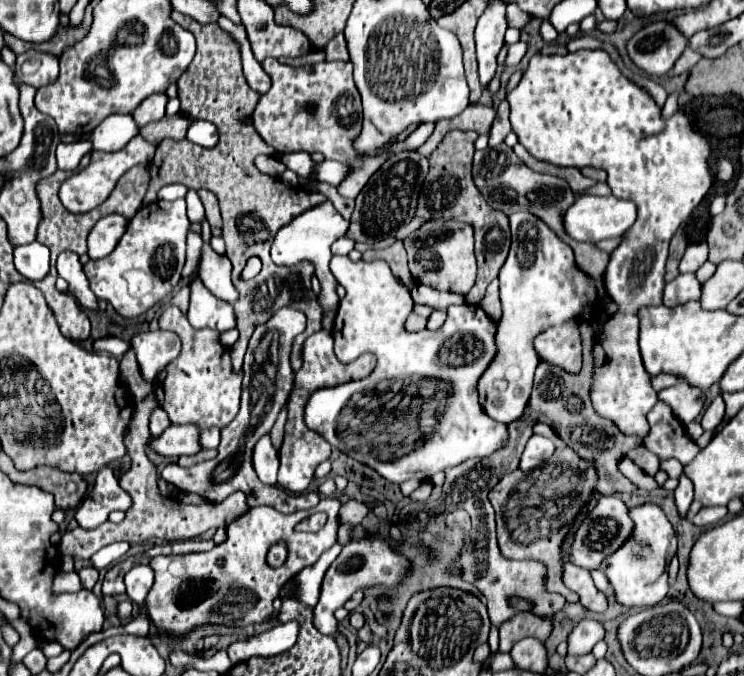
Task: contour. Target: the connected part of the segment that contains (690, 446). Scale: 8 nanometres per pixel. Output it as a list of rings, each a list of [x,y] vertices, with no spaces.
[[[659,401],[647,415],[649,419],[649,435],[645,435],[643,445],[653,451],[661,461],[677,459],[681,465],[687,465],[699,453],[699,447],[693,439],[685,435],[683,423],[673,415],[673,409]]]

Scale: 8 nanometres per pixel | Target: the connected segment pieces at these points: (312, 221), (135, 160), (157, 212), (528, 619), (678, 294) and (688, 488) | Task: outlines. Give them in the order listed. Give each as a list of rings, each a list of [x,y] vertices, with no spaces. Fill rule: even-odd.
[[[325,201],[305,213],[301,213],[299,217],[295,217],[289,225],[281,227],[279,233],[275,235],[273,239],[273,245],[271,245],[270,255],[273,259],[273,263],[277,263],[279,266],[289,266],[299,263],[299,261],[311,261],[317,269],[317,279],[321,283],[321,295],[319,295],[319,303],[323,307],[323,311],[329,311],[329,307],[335,307],[339,303],[339,297],[335,293],[335,277],[331,275],[329,271],[329,261],[331,261],[331,245],[345,237],[345,231],[349,229],[349,221],[345,221],[337,211],[335,207],[331,205],[331,201]]]
[[[141,135],[133,137],[123,149],[115,151],[115,153],[107,153],[107,151],[93,151],[91,153],[91,161],[83,171],[77,171],[71,175],[69,181],[65,181],[59,189],[59,197],[61,203],[71,211],[71,213],[85,213],[95,209],[97,205],[101,205],[109,193],[115,189],[117,181],[121,179],[121,175],[125,175],[131,167],[135,165],[147,165],[155,155],[155,145],[147,143]]]
[[[185,199],[143,205],[141,211],[137,211],[137,215],[129,221],[129,229],[119,239],[113,253],[105,259],[89,261],[83,267],[91,291],[99,299],[107,299],[125,319],[137,319],[145,315],[153,305],[165,299],[181,279],[181,269],[185,265],[185,235],[189,225],[191,223],[185,213]],[[133,271],[143,271],[151,277],[145,291],[141,293],[133,293],[131,283],[127,281],[127,273]]]
[[[519,613],[513,619],[509,619],[507,623],[503,623],[503,627],[499,631],[501,651],[509,653],[511,647],[525,637],[537,637],[537,639],[545,641],[549,637],[549,633],[551,633],[551,621],[531,615],[531,613],[523,613],[523,615]]]
[[[683,273],[675,281],[667,283],[665,295],[663,295],[663,305],[667,307],[677,307],[687,301],[699,299],[701,297],[701,283],[697,281],[695,273]]]
[[[681,475],[679,487],[675,489],[675,505],[677,505],[677,513],[681,519],[687,517],[691,501],[693,501],[693,483],[685,475]]]

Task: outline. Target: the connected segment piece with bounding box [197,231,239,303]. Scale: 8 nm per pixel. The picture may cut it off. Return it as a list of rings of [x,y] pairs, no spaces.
[[[209,231],[203,233],[205,245],[199,261],[197,275],[201,277],[203,285],[219,299],[227,303],[235,303],[239,299],[239,291],[231,283],[231,261],[225,255],[217,255],[209,245]]]

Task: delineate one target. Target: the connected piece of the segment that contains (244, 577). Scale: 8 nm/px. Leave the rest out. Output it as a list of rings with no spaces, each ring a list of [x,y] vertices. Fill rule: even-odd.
[[[321,497],[315,509],[283,515],[271,507],[255,507],[227,525],[227,539],[203,553],[187,555],[157,555],[151,559],[155,571],[155,585],[147,595],[149,617],[157,629],[163,629],[171,637],[183,637],[199,625],[225,625],[247,627],[265,623],[275,615],[273,601],[287,581],[291,581],[301,569],[317,563],[323,551],[337,541],[341,503],[333,497]],[[313,513],[327,513],[327,523],[317,533],[297,533],[295,525]],[[279,539],[287,541],[289,557],[285,565],[273,569],[267,565],[267,551]]]

